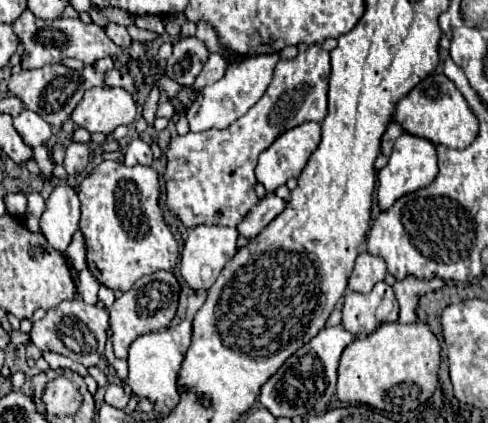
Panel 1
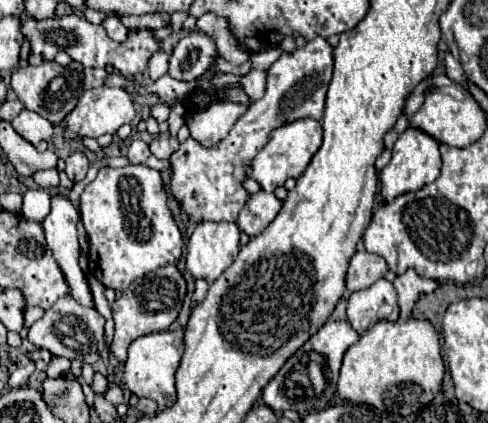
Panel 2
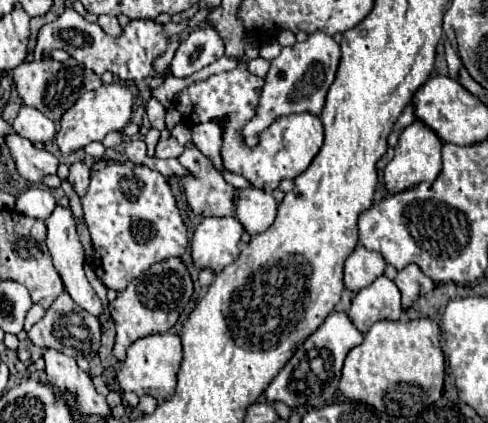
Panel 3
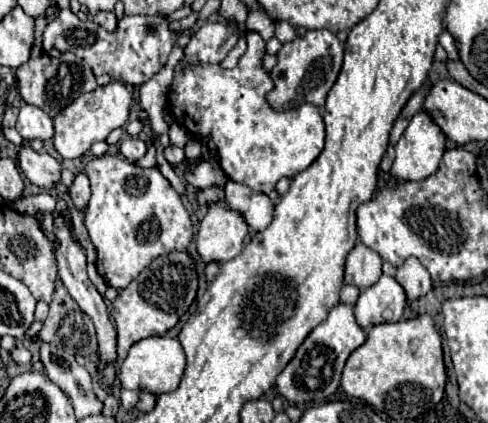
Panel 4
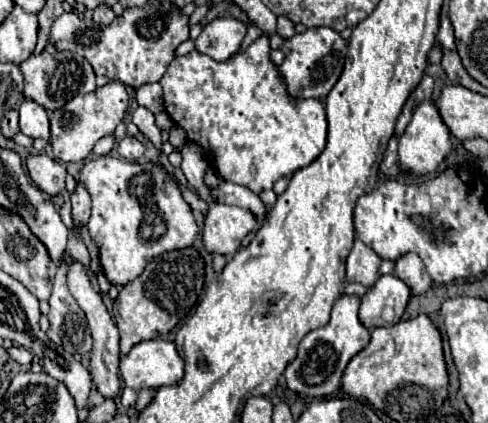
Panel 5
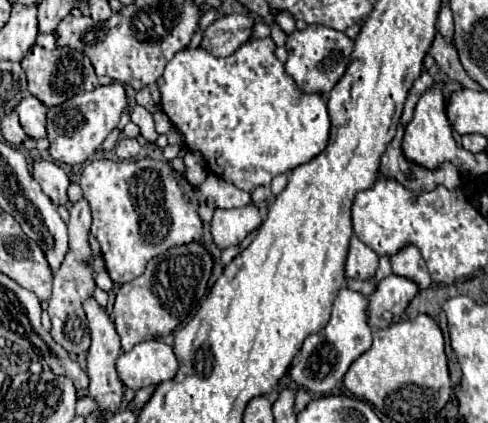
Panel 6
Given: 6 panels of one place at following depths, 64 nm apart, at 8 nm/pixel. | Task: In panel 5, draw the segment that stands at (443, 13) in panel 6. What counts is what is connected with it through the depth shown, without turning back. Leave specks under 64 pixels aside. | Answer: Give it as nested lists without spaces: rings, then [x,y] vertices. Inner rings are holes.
[[[442,16],[442,20],[440,20],[438,42],[440,42],[446,50],[456,50],[456,44],[454,44],[454,32],[452,32],[452,24],[450,24],[448,16]]]

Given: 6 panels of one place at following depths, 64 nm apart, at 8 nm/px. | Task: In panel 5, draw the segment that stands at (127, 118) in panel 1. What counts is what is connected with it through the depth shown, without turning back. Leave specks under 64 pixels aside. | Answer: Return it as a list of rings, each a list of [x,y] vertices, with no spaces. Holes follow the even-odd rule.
[[[108,82],[102,88],[96,88],[90,94],[84,96],[76,96],[72,98],[64,108],[50,112],[50,124],[52,124],[52,152],[54,158],[62,160],[62,162],[80,162],[84,160],[94,144],[112,134],[114,128],[124,120],[124,114],[128,110],[128,92],[126,86],[120,82]]]

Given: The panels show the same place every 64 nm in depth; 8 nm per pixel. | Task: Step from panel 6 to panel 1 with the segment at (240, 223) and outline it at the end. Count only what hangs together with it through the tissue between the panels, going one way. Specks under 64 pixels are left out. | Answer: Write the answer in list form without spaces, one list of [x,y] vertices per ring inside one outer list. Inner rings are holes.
[[[196,226],[188,234],[180,256],[180,274],[196,294],[208,290],[216,282],[224,264],[236,254],[236,238],[238,230],[228,226]]]

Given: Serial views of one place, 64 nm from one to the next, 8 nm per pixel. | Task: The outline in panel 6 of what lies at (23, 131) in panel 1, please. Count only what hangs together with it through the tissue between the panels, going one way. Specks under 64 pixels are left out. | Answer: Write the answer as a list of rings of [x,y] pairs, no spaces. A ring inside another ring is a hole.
[[[30,94],[24,96],[16,106],[16,112],[20,114],[20,124],[30,138],[46,138],[46,106],[38,98]]]

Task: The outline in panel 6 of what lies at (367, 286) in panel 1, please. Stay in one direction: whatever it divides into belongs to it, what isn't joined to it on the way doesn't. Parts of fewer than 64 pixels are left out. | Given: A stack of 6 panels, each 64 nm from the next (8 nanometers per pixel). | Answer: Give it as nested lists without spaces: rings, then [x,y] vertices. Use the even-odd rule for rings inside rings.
[[[356,236],[350,240],[350,252],[346,260],[346,276],[370,280],[378,268],[378,254],[362,244]]]

